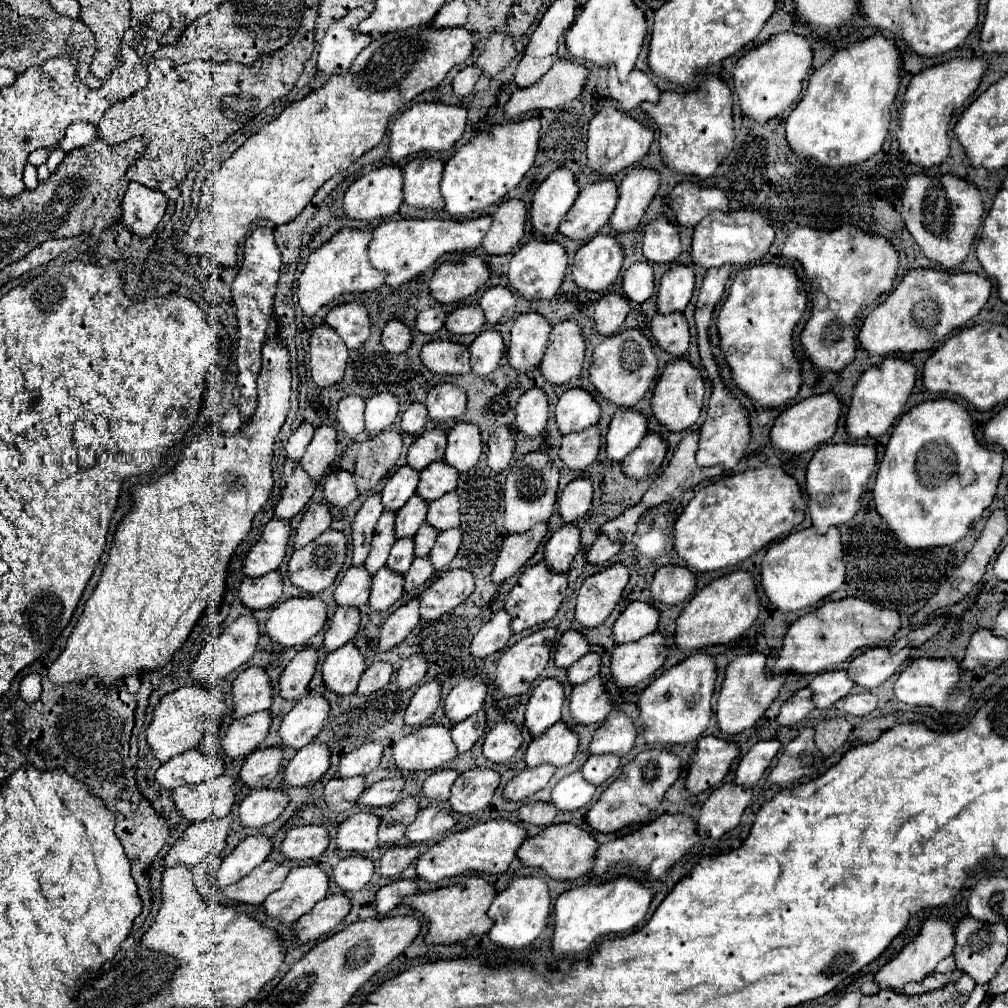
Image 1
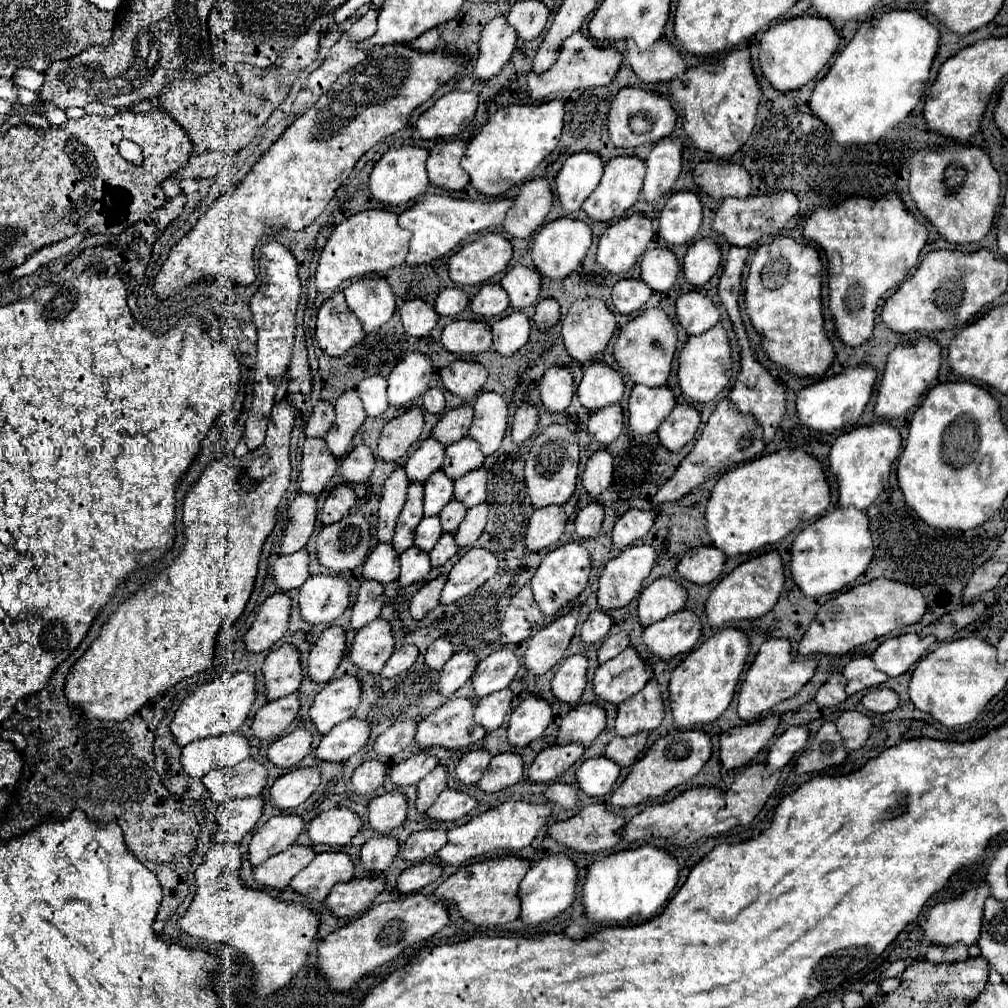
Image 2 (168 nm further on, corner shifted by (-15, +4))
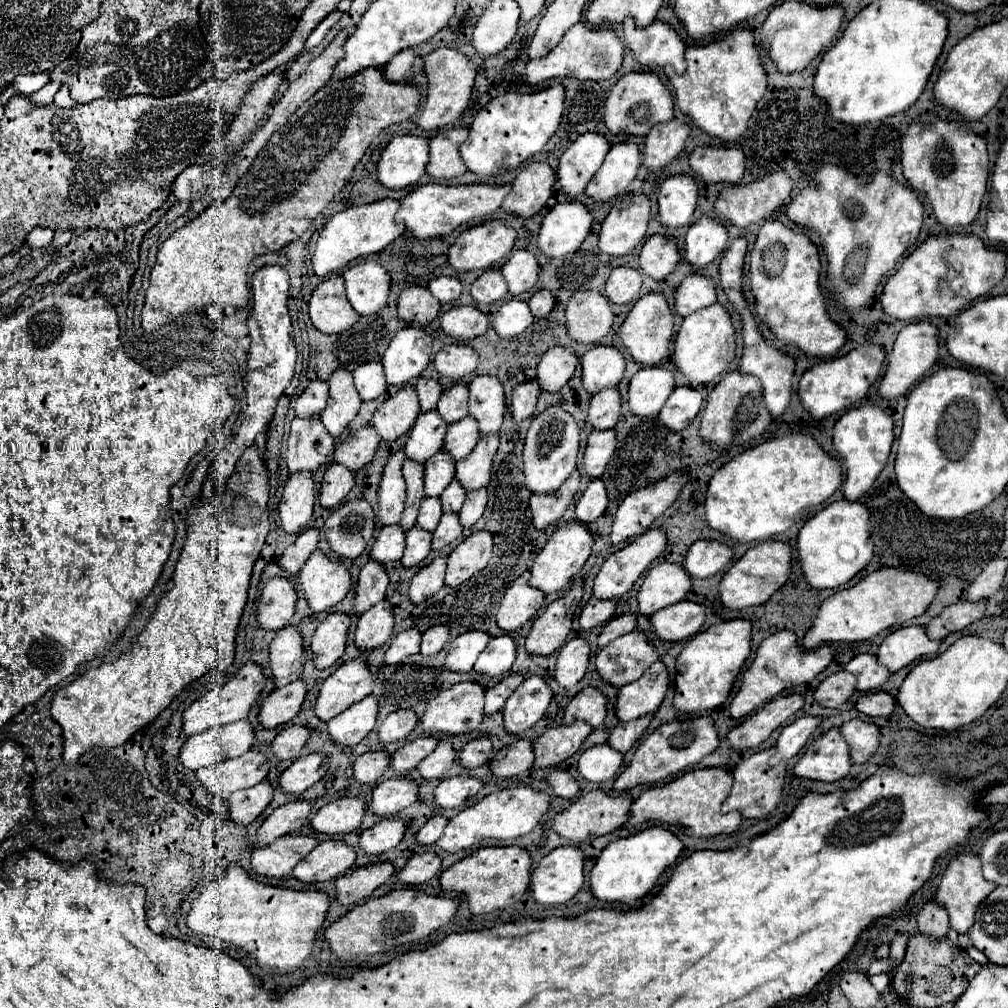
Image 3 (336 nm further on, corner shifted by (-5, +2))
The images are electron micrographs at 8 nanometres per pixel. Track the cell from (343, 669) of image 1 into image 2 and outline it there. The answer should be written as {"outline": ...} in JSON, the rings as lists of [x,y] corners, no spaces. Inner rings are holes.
{"outline":[[[376,618],[358,630],[352,644],[350,660],[360,670],[380,674],[382,666],[392,656],[392,652],[394,652],[392,626],[386,618]]]}

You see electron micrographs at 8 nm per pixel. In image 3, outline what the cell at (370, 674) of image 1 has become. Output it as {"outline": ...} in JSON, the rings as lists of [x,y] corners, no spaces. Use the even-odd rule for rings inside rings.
{"outline":[[[406,630],[406,632],[398,634],[392,640],[392,644],[386,650],[386,654],[384,654],[386,664],[400,664],[410,654],[416,654],[420,650],[420,638],[422,638],[422,634],[418,630]]]}

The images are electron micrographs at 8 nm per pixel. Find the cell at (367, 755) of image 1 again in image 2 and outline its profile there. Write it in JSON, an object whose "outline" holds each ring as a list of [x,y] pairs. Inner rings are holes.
{"outline":[[[402,720],[392,724],[386,732],[382,732],[376,738],[374,750],[378,752],[378,756],[382,758],[392,758],[398,752],[402,752],[408,744],[412,744],[414,734],[416,734],[416,722],[414,720]]]}

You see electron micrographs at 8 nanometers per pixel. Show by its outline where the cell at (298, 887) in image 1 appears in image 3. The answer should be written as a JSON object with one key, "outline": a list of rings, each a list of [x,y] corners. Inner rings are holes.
{"outline":[[[324,840],[296,864],[292,876],[306,884],[326,882],[346,874],[354,860],[356,850],[352,846],[338,840]]]}

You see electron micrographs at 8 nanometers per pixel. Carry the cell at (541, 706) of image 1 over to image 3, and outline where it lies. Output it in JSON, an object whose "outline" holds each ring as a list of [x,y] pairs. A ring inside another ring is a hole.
{"outline":[[[584,638],[568,640],[558,652],[556,672],[554,672],[556,684],[560,688],[574,690],[588,668],[588,656],[590,656],[590,646]]]}

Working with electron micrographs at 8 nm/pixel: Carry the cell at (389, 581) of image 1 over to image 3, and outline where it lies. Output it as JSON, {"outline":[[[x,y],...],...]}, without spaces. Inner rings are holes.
{"outline":[[[414,526],[410,532],[406,532],[406,550],[400,560],[402,566],[406,566],[406,568],[418,566],[430,554],[430,540],[432,540],[432,534],[420,530],[418,526]]]}

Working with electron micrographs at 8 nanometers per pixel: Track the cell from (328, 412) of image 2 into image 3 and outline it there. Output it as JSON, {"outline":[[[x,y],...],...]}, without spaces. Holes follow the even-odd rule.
{"outline":[[[314,380],[308,384],[308,388],[296,398],[294,414],[298,418],[312,418],[322,414],[328,400],[328,384],[324,380]]]}

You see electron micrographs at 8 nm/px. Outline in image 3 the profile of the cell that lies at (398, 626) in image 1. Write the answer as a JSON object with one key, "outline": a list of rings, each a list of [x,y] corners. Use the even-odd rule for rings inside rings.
{"outline":[[[436,558],[432,564],[420,568],[420,572],[412,578],[408,590],[410,602],[422,604],[432,594],[436,594],[444,586],[444,572],[446,572],[446,558]]]}

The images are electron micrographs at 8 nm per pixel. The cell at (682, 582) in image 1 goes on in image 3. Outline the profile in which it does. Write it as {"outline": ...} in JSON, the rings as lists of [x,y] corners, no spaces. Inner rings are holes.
{"outline":[[[714,540],[694,542],[684,558],[684,568],[694,578],[708,578],[720,572],[732,558],[732,550],[726,544]]]}

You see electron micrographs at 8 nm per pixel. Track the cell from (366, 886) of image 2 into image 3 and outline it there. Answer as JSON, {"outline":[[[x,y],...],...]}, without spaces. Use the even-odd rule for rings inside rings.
{"outline":[[[378,862],[360,866],[354,872],[336,878],[336,900],[342,906],[354,906],[368,898],[378,886],[382,886],[394,872],[394,866],[390,862]]]}

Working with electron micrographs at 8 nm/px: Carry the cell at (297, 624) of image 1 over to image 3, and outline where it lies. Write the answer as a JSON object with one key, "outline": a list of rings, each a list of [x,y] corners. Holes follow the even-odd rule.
{"outline":[[[314,550],[298,572],[298,582],[310,610],[320,614],[336,606],[348,594],[352,576],[342,564],[332,562],[324,552]]]}

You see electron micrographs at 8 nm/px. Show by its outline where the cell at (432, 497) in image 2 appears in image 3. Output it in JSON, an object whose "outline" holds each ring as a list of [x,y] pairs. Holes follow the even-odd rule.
{"outline":[[[444,452],[434,454],[424,464],[424,496],[438,498],[442,490],[452,482],[454,466],[454,460],[448,458]]]}

